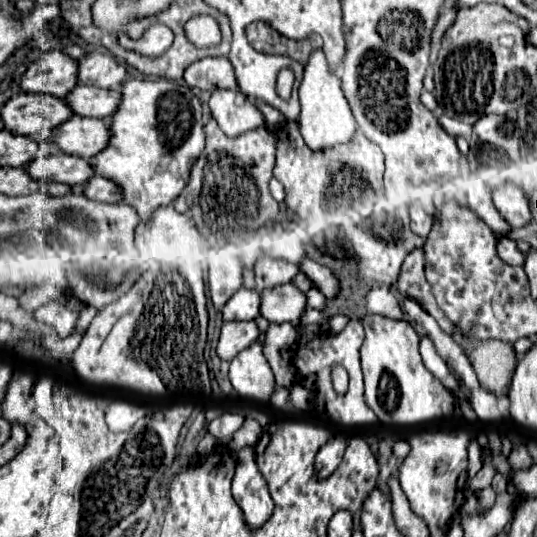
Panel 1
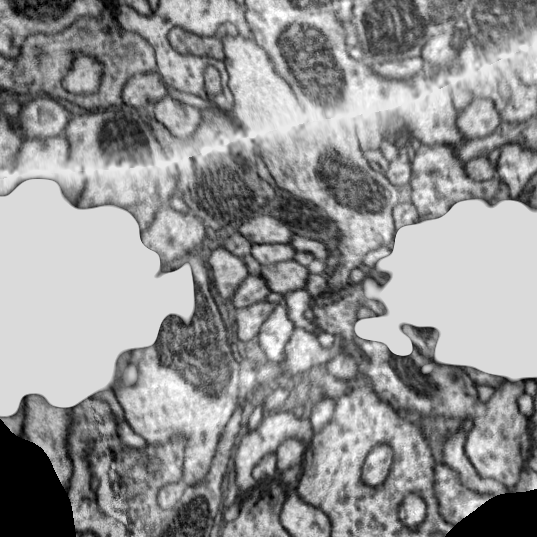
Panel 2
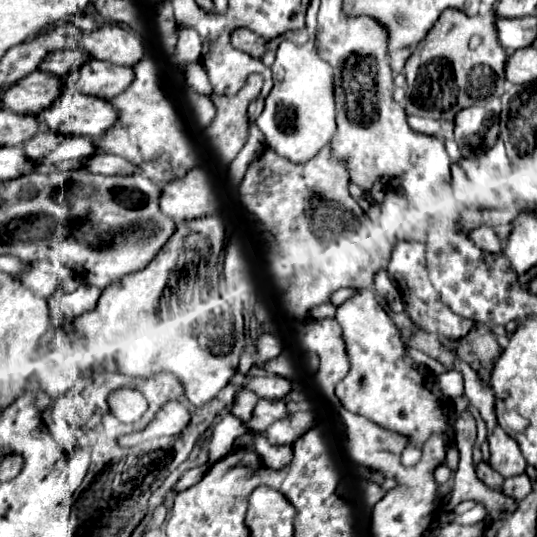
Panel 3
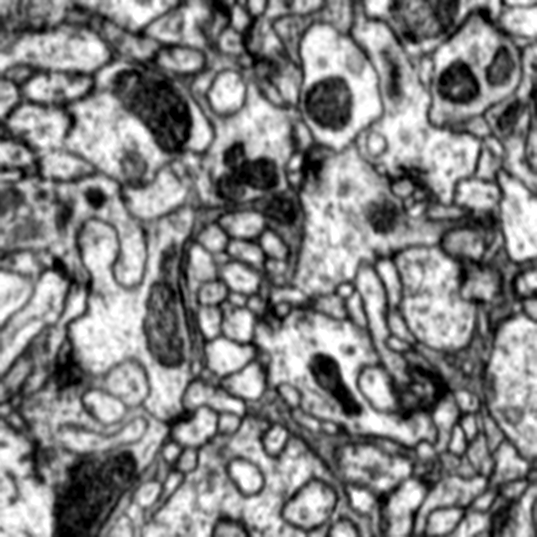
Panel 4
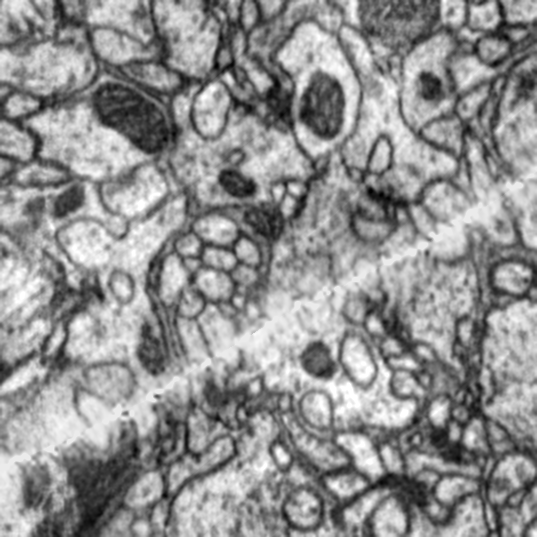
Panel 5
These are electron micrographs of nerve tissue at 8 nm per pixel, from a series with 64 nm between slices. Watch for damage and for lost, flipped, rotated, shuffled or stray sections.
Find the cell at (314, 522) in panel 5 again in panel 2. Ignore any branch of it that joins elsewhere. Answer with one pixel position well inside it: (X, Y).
(379, 460)

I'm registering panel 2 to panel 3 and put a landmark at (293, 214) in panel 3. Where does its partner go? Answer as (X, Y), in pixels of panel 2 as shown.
(323, 191)

